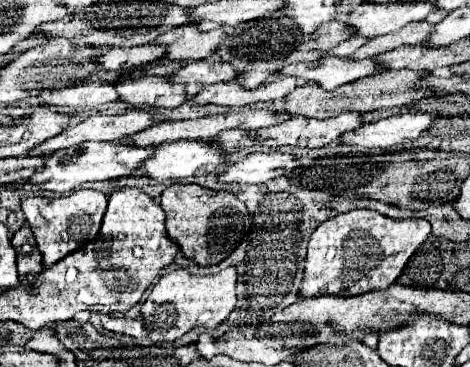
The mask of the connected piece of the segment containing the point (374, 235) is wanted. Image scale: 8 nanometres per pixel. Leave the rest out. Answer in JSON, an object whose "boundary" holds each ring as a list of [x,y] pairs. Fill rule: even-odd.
{"boundary":[[[351,210],[323,222],[311,236],[299,296],[359,296],[397,282],[413,252],[431,234],[427,220],[393,220],[373,210]]]}

